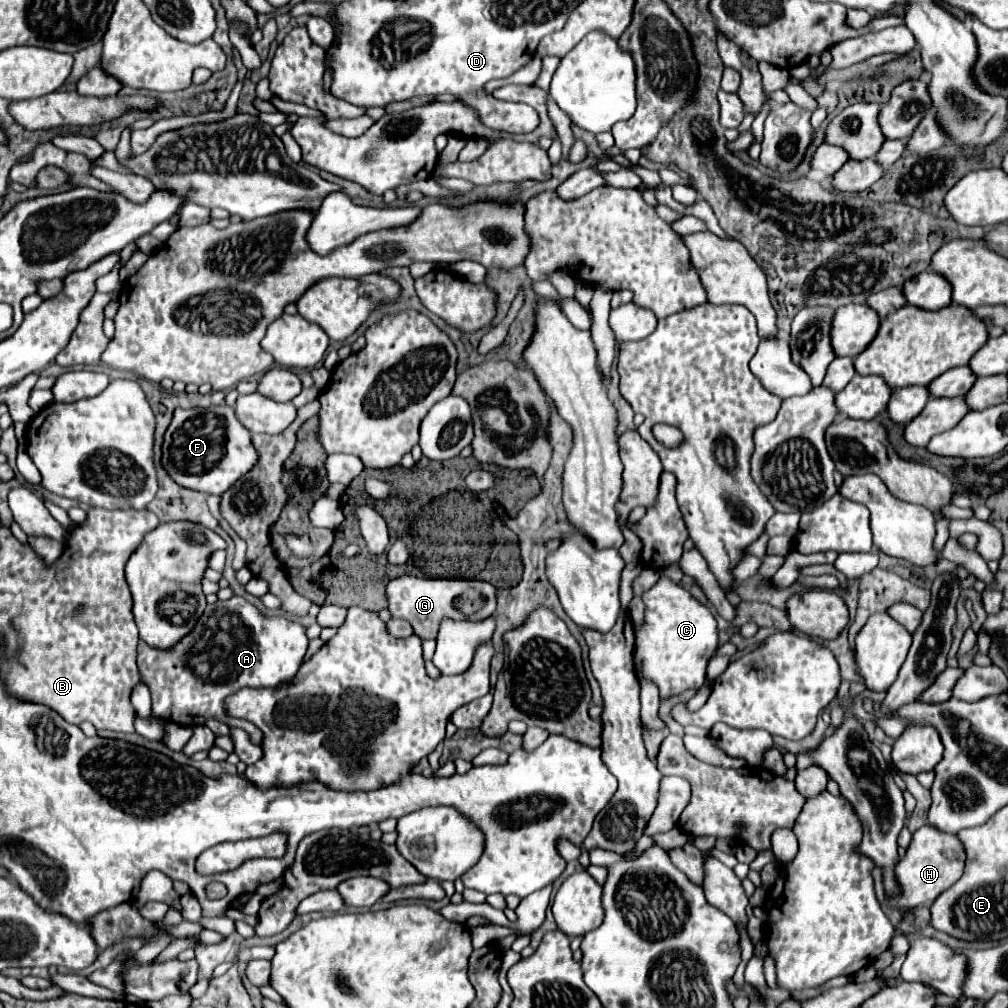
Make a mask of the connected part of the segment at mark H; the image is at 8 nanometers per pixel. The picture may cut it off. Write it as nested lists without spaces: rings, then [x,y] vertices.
[[[927,823],[913,833],[913,841],[907,849],[907,855],[899,861],[899,867],[895,869],[899,875],[899,883],[903,883],[903,895],[899,895],[899,899],[887,899],[887,905],[897,911],[899,907],[927,907],[963,875],[965,847],[957,835],[943,833]]]

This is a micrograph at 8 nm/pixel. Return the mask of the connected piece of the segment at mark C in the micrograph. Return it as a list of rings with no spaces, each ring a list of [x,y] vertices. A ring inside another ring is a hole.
[[[661,575],[659,581],[643,593],[643,603],[647,605],[645,609],[645,625],[639,627],[635,633],[637,641],[635,641],[635,663],[637,663],[637,673],[653,683],[657,683],[659,691],[661,691],[661,699],[669,697],[669,695],[677,695],[683,691],[695,691],[703,685],[705,681],[705,667],[709,663],[709,659],[713,657],[715,649],[717,649],[717,621],[713,617],[713,613],[699,603],[689,591],[685,591],[681,585],[673,583],[669,577]]]

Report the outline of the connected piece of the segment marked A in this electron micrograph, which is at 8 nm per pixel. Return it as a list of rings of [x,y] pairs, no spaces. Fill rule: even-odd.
[[[233,597],[207,605],[195,631],[175,651],[155,651],[139,641],[137,665],[151,691],[155,717],[187,727],[203,725],[209,717],[219,717],[231,727],[245,729],[251,741],[261,745],[261,731],[253,723],[227,717],[223,699],[241,687],[277,687],[281,681],[291,679],[303,663],[307,643],[303,625],[285,617],[265,617],[243,597]],[[189,713],[195,713],[195,717]]]

